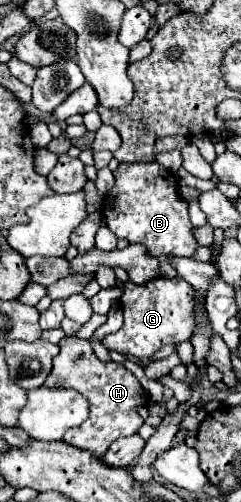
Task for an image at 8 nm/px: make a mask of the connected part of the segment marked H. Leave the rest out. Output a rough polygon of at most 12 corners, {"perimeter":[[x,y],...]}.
{"perimeter":[[90,340],[58,342],[50,388],[74,388],[90,416],[64,442],[102,458],[142,426],[136,376],[96,358]]}

